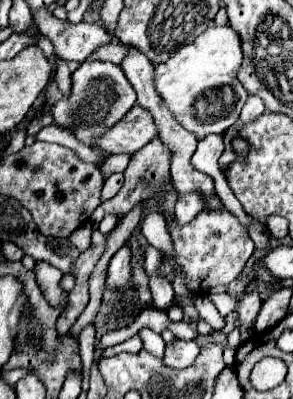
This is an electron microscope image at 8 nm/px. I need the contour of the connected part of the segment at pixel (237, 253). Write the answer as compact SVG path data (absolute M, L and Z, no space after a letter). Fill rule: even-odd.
M202 210L190 224L178 228L176 218L170 214L164 214L172 242L174 242L174 258L176 264L182 266L186 274L188 288L198 294L208 294L208 288L222 286L232 282L242 268L246 266L248 258L254 252L254 242L248 236L246 228L228 212L228 210Z

